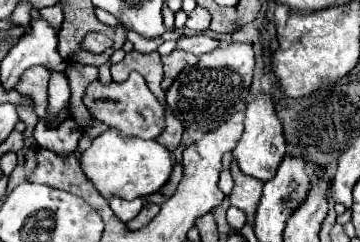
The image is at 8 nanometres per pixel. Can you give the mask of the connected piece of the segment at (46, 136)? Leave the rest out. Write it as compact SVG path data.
M71 118L66 119L57 129L47 129L47 125L43 121L39 121L37 129L33 131L33 137L41 147L51 149L59 155L73 153L77 149L81 135L83 135L81 127Z

